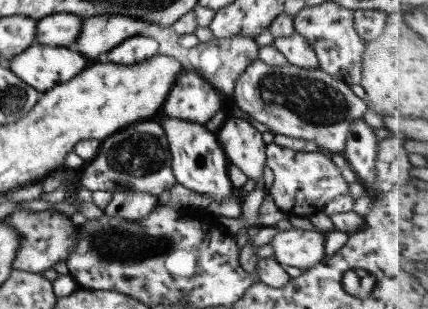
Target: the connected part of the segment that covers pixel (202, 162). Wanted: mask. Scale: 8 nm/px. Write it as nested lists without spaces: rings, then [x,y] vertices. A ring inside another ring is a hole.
[[[157,115],[153,120],[157,121],[167,137],[169,153],[172,157],[169,167],[171,167],[174,181],[189,191],[205,193],[211,201],[206,206],[206,210],[211,215],[240,218],[240,193],[236,192],[227,178],[228,159],[221,150],[215,133],[199,123],[161,117],[161,115]]]

